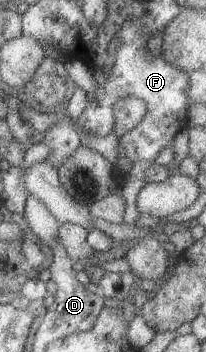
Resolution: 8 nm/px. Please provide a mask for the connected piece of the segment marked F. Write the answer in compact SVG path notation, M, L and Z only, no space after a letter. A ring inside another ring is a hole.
M126 19L118 30L116 38L120 44L110 68L105 70L106 83L97 86L95 95L91 100L86 99L84 110L77 118L76 124L80 125L93 135L103 137L113 132L114 115L113 106L122 97L134 97L145 102L146 112L136 123L134 128L119 137L123 155L131 162L137 160L153 161L160 152L160 148L170 147L175 134L187 124L187 88L189 80L187 74L181 69L168 65L161 56L161 52L154 56L146 54L144 46L149 38L137 19Z

